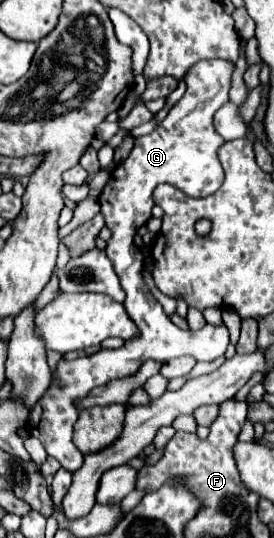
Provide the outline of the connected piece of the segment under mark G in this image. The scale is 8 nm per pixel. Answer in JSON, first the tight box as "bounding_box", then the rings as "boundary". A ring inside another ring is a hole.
{"bounding_box":[30,59,236,471],"boundary":[[[208,59],[192,65],[192,69],[188,69],[188,73],[184,75],[186,93],[182,95],[182,99],[170,109],[168,117],[150,135],[136,137],[130,157],[114,169],[110,181],[106,183],[98,199],[106,219],[106,227],[112,231],[112,237],[106,245],[106,253],[126,293],[126,313],[136,323],[140,333],[114,351],[100,349],[92,357],[80,357],[74,361],[60,359],[56,369],[58,385],[52,385],[30,411],[30,433],[38,437],[46,453],[58,459],[60,465],[68,471],[78,471],[84,461],[84,455],[72,443],[72,425],[78,419],[74,401],[78,397],[86,397],[94,387],[102,387],[114,379],[136,375],[140,365],[148,359],[166,363],[182,355],[192,355],[198,361],[214,361],[226,353],[226,325],[206,325],[200,331],[182,331],[164,315],[162,305],[150,295],[142,281],[140,271],[144,263],[140,249],[134,245],[134,235],[136,229],[150,219],[150,209],[154,207],[152,191],[158,183],[172,183],[188,197],[208,197],[220,189],[224,181],[224,171],[218,161],[218,149],[224,145],[224,139],[216,133],[212,121],[214,113],[230,101],[228,91],[232,87],[234,67],[236,65],[232,61],[224,59]]]}

